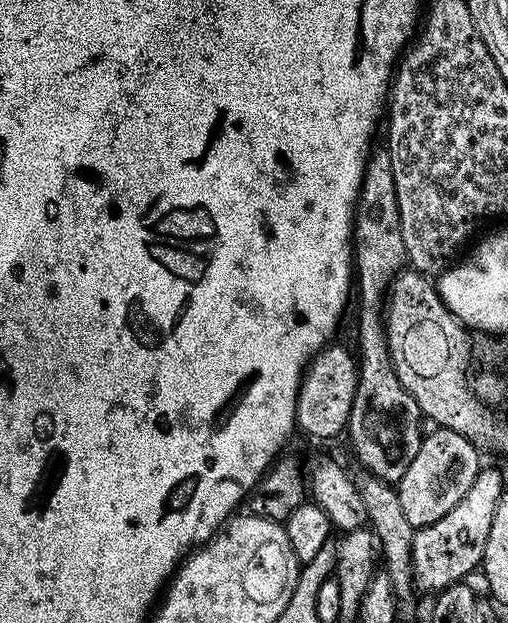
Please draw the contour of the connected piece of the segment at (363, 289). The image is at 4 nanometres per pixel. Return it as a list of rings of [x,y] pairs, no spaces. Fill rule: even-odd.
[[[385,150],[377,152],[368,159],[359,191],[359,203],[355,205],[353,272],[357,277],[357,300],[359,296],[359,385],[353,398],[349,433],[351,444],[355,447],[355,456],[364,468],[362,471],[395,486],[405,470],[409,470],[409,462],[417,458],[425,427],[422,410],[409,390],[401,386],[393,370],[387,345],[385,301],[391,283],[408,267],[408,262],[401,235],[401,214],[397,206],[397,186],[393,182],[391,155]]]

